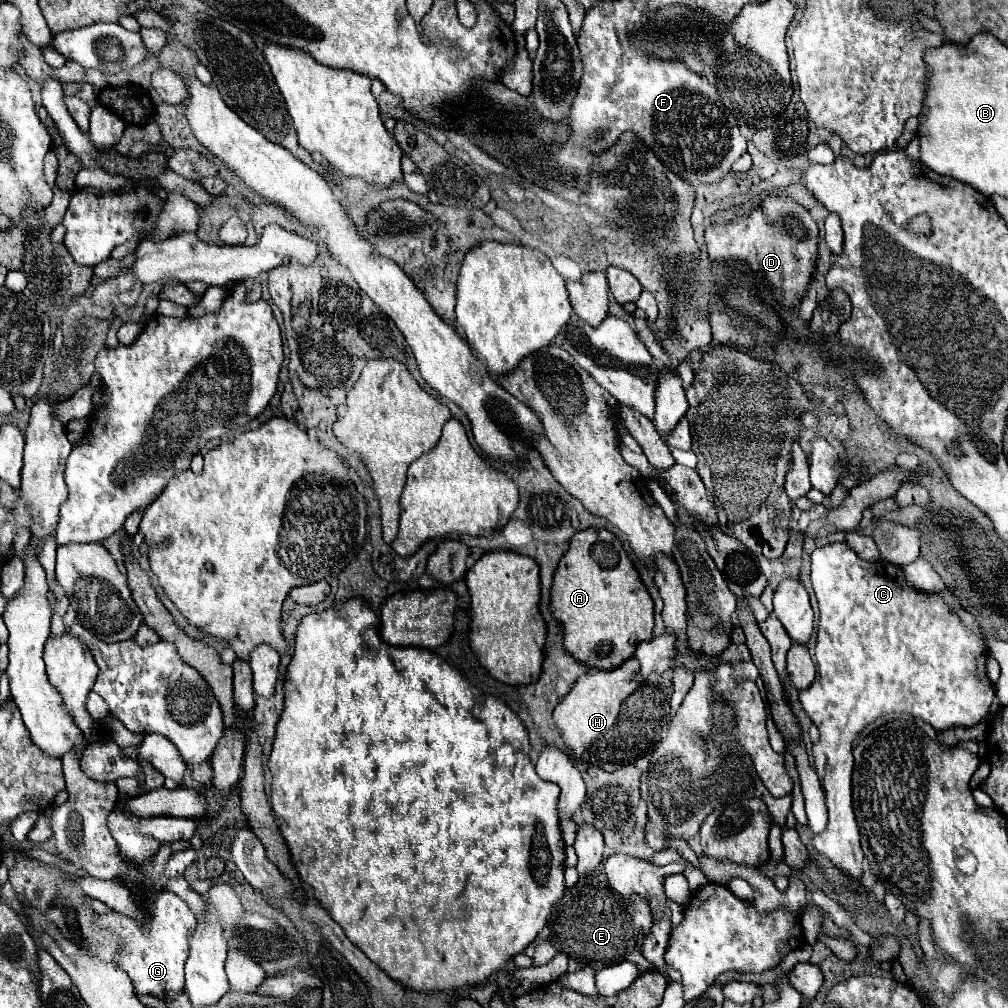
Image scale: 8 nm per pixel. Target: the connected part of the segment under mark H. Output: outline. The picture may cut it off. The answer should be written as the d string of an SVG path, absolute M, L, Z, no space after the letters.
M631 658L613 672L589 672L587 676L581 676L581 680L577 680L577 684L571 688L569 696L565 696L555 706L553 722L565 742L567 752L575 762L597 764L607 772L615 772L631 762L631 740L635 736L637 736L637 754L649 754L665 738L667 726L671 722L669 718L671 694L673 694L671 678L665 680L663 676L651 676L651 680L641 680L641 676L637 676L637 660Z

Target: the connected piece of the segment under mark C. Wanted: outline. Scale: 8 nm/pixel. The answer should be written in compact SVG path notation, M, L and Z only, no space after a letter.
M835 542L815 548L811 556L811 582L819 604L815 648L819 676L807 690L799 692L799 702L821 734L819 742L813 746L813 760L829 810L827 830L813 838L813 848L827 856L845 874L859 878L863 868L863 852L859 846L859 826L855 822L851 802L851 744L855 736L875 718L891 712L921 718L937 732L945 732L955 726L971 728L989 714L989 708L995 700L995 690L985 674L987 652L981 638L965 630L959 618L943 604L937 594L919 592L907 586L899 566L887 564L883 560L873 564L865 562L857 558L847 542Z

